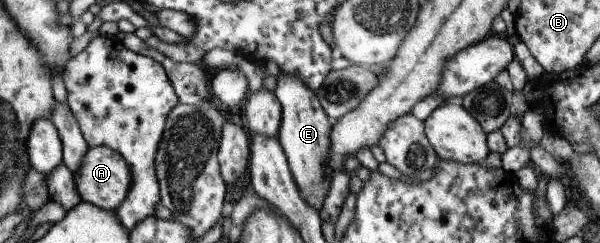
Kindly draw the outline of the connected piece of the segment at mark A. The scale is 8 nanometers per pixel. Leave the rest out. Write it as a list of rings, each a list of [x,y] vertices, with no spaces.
[[[94,146],[87,149],[83,155],[79,173],[74,175],[75,189],[82,201],[91,203],[105,211],[114,211],[127,195],[133,183],[130,165],[125,162],[114,150],[106,146]]]

